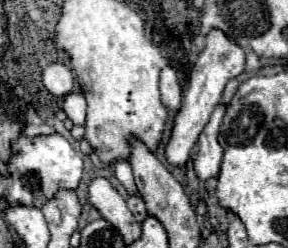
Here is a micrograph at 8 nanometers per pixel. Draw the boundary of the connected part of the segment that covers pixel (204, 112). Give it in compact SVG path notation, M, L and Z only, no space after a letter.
M211 30L205 38L205 48L201 50L195 66L189 72L187 86L183 90L183 104L181 104L179 112L175 114L171 138L165 146L165 156L171 166L177 166L177 168L185 166L185 162L189 160L191 148L195 146L199 134L203 132L205 124L209 122L211 112L219 104L225 84L229 82L229 78L237 78L239 74L243 74L243 66L245 66L245 50L241 46L237 46L235 42L231 42L229 38L225 38L225 34L221 30Z

